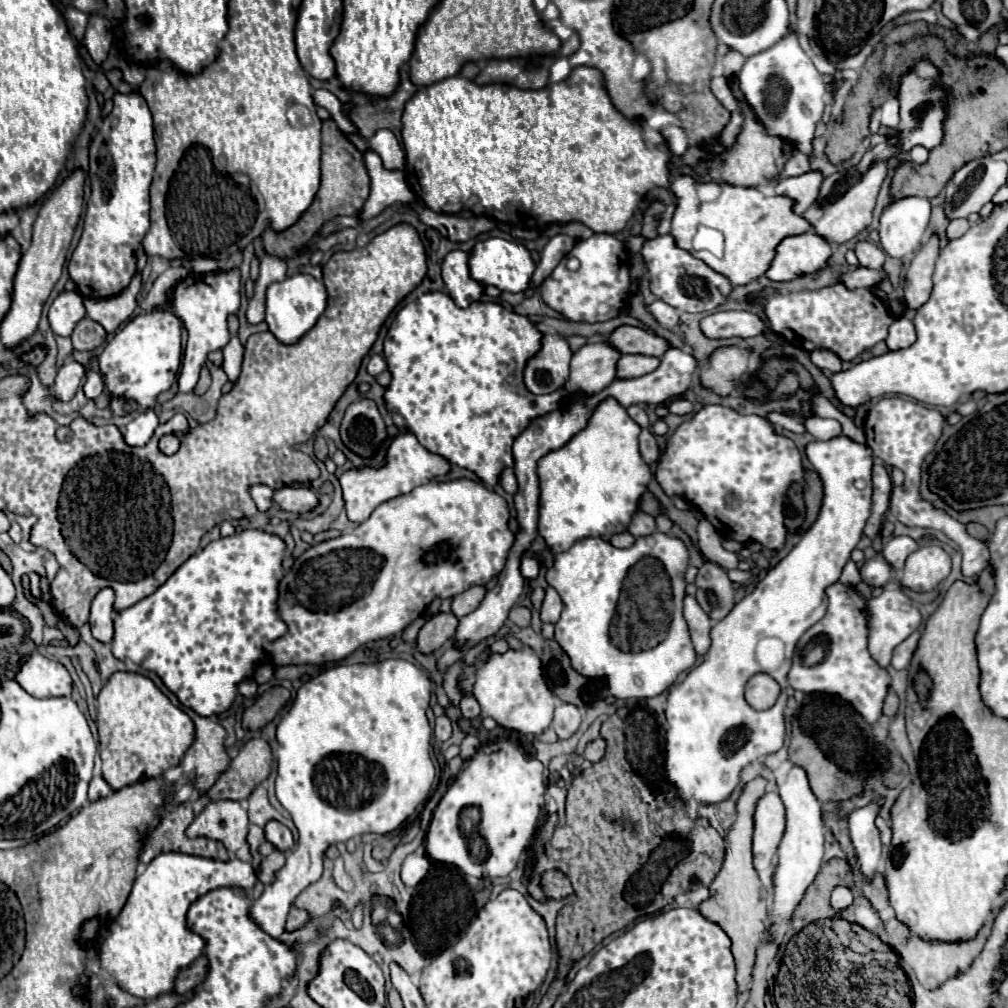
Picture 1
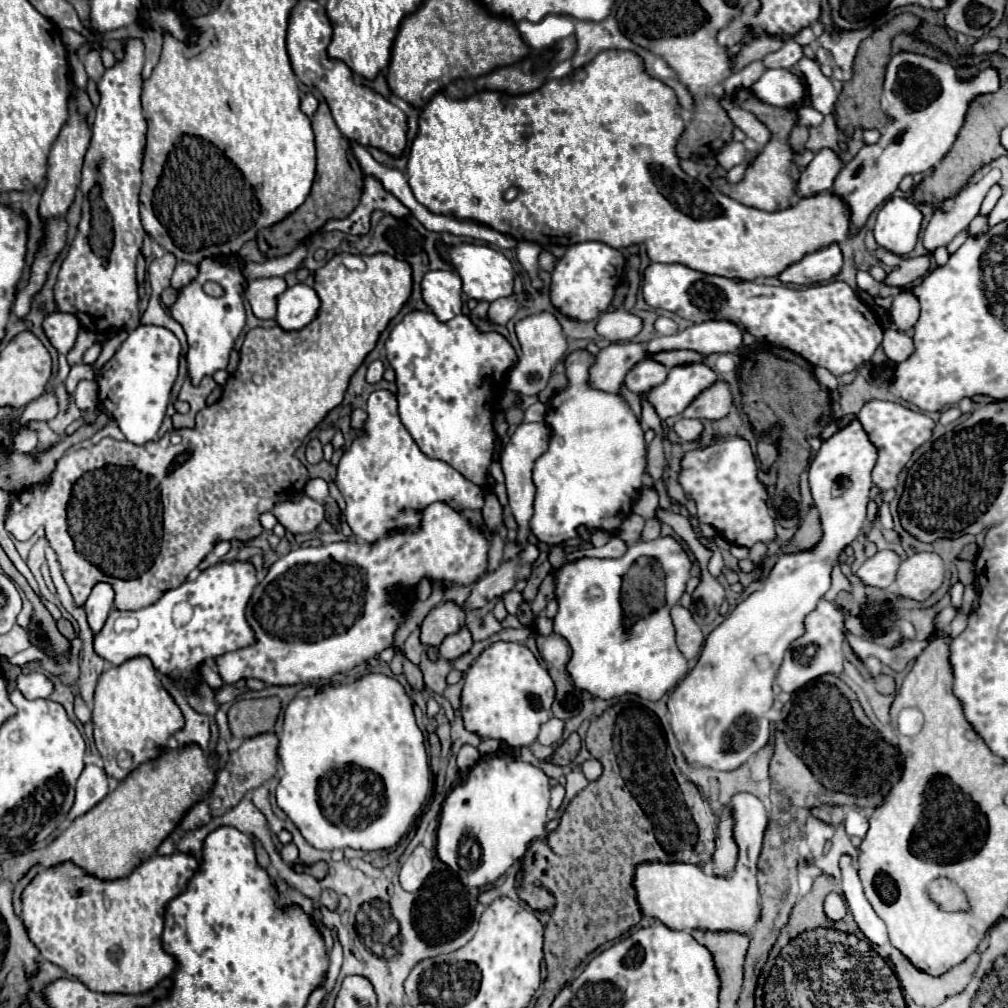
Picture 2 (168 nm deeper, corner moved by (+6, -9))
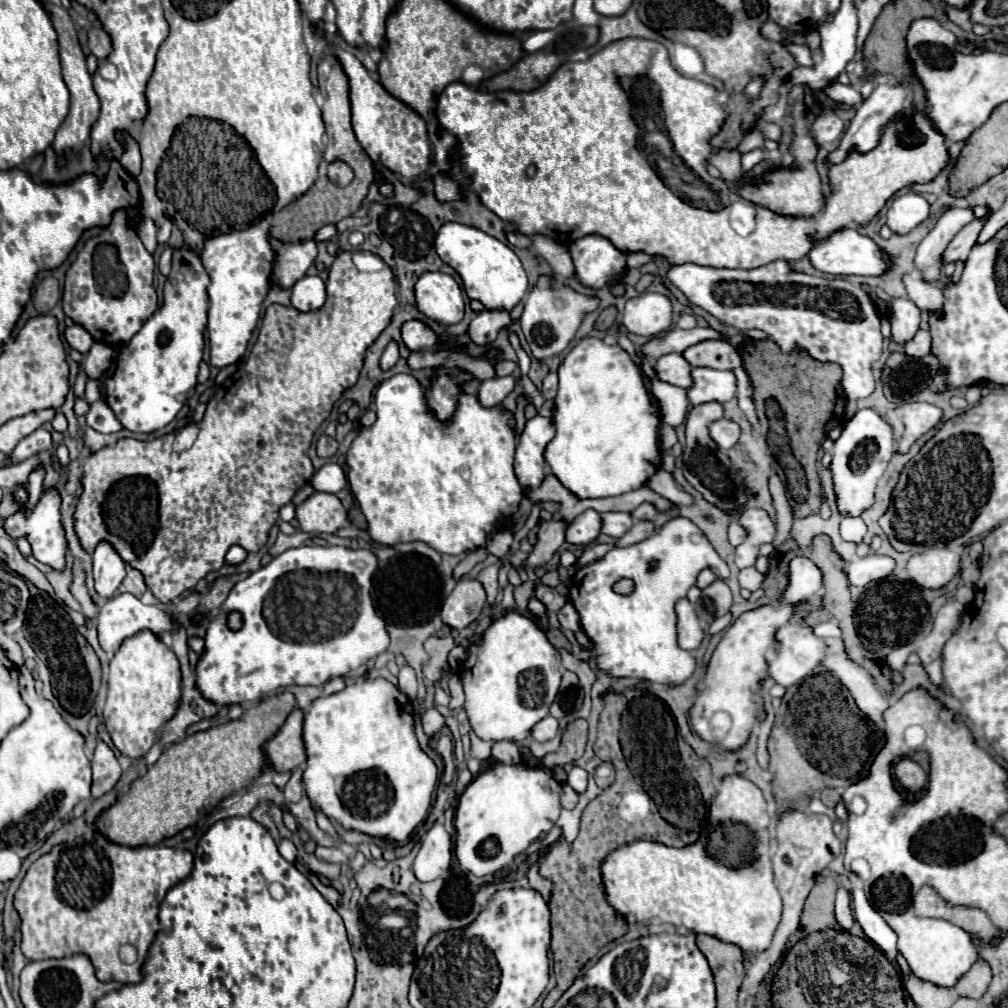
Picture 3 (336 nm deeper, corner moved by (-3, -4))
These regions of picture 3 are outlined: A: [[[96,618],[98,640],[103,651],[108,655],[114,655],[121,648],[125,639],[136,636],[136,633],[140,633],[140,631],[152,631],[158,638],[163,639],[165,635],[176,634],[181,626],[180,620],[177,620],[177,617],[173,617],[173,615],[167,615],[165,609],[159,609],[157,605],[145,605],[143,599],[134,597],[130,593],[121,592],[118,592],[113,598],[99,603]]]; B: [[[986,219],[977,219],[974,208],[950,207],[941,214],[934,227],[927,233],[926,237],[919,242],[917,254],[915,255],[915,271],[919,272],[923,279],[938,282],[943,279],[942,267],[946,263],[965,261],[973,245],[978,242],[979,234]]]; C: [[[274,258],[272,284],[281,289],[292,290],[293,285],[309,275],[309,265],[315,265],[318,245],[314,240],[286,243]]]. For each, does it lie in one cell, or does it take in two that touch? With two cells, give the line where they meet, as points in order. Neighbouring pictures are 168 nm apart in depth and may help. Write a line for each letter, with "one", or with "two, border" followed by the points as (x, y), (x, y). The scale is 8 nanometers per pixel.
A: one
B: two, border (975, 218), (941, 252), (940, 260), (943, 264)
C: one

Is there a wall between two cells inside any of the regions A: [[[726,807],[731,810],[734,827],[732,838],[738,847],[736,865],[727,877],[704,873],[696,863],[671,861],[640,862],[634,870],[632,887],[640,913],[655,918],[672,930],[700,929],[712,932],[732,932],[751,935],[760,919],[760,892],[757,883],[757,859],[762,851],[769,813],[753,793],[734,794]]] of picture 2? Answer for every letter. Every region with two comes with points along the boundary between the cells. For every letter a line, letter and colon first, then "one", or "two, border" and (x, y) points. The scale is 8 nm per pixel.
A: one

